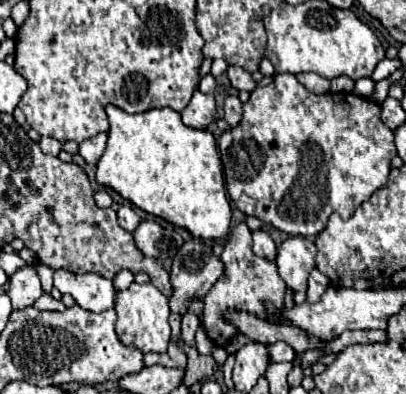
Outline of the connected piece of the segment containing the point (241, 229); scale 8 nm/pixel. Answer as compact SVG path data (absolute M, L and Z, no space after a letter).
M239 223L231 229L229 241L221 253L221 261L225 263L225 273L203 299L205 309L203 309L201 325L207 329L207 335L215 341L215 345L223 347L227 341L231 341L239 333L233 325L227 325L223 321L223 309L235 307L235 309L243 309L247 313L255 313L259 317L259 301L271 301L273 305L283 305L287 285L279 277L277 265L273 261L257 257L251 251L251 231L245 223Z

